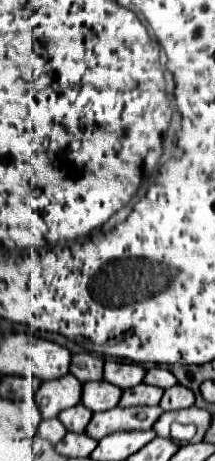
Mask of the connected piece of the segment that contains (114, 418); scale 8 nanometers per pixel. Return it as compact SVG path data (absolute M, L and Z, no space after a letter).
M133 406L133 408L113 408L107 412L93 414L87 434L101 440L113 432L121 430L151 430L157 418L163 414L159 406Z

